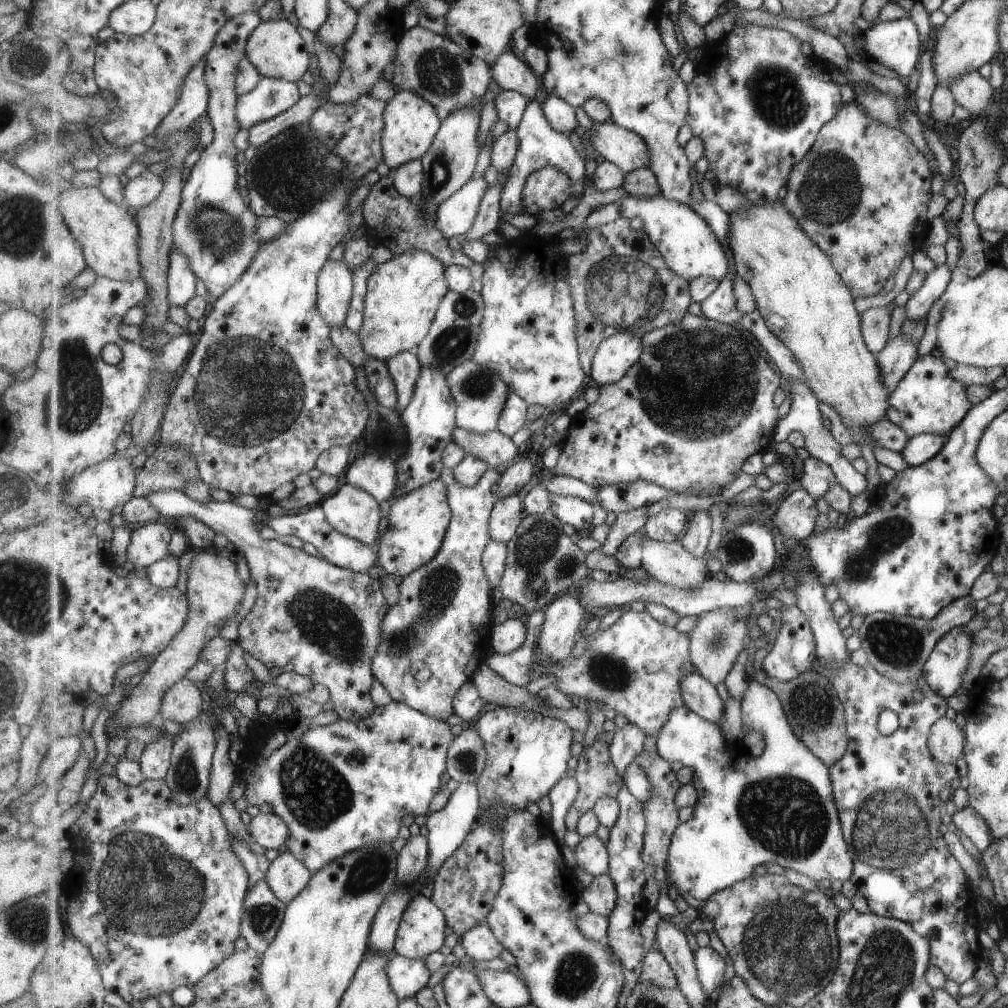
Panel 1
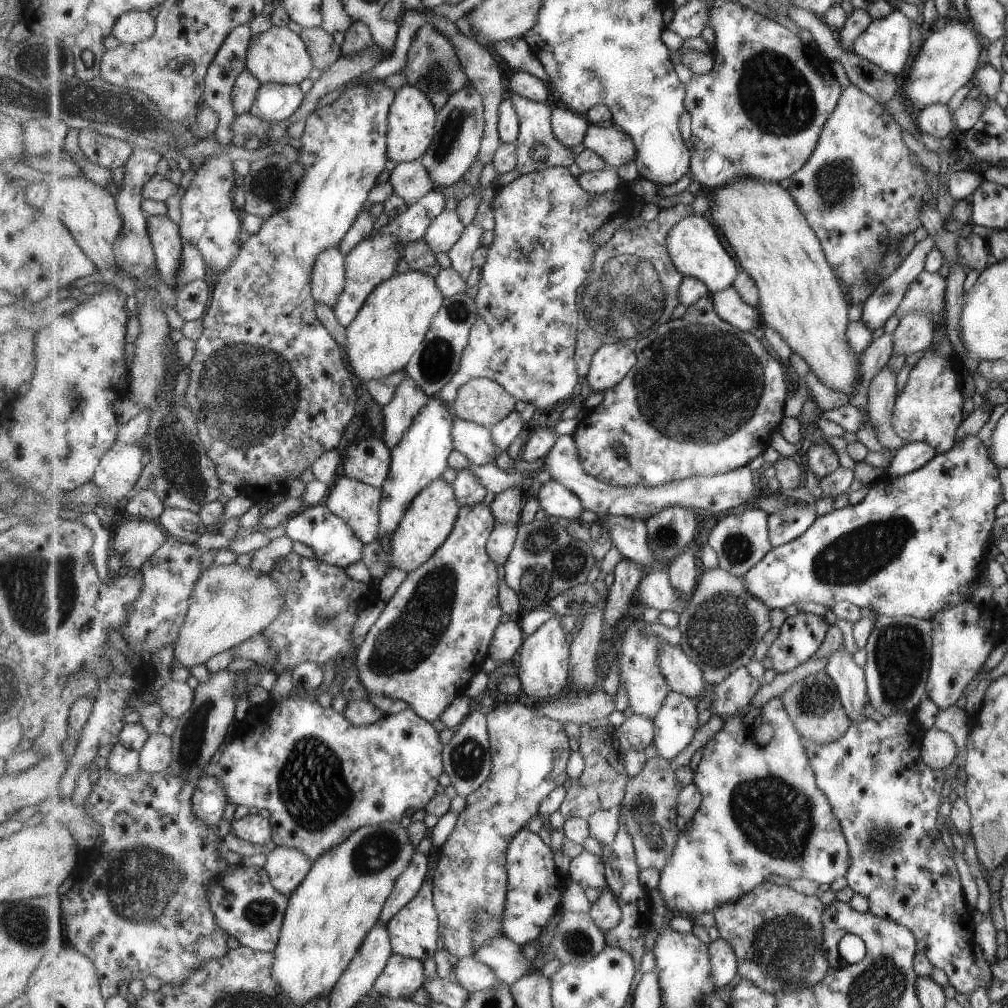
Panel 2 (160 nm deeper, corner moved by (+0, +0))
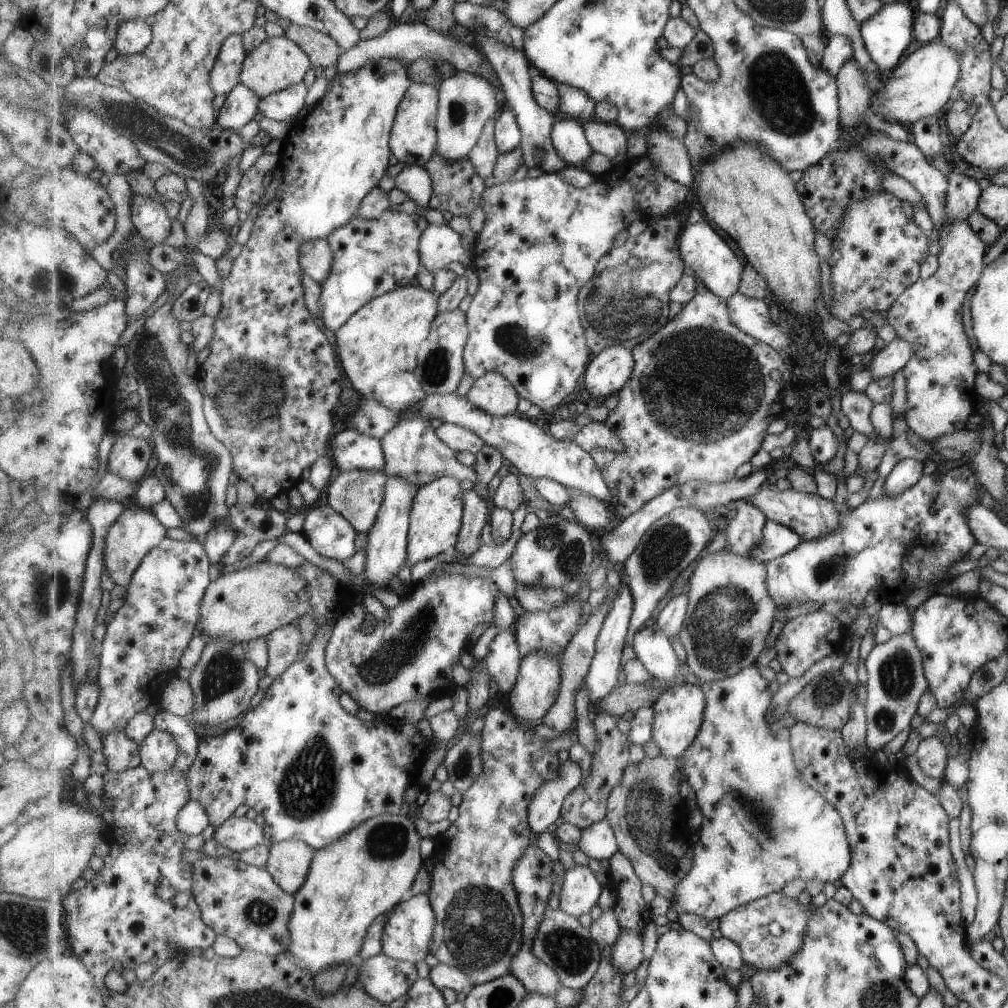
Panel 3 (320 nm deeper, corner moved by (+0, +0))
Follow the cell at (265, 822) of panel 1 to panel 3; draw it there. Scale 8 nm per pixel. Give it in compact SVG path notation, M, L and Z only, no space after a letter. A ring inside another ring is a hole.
M231 817L215 830L212 838L235 856L265 842L264 826L245 817Z

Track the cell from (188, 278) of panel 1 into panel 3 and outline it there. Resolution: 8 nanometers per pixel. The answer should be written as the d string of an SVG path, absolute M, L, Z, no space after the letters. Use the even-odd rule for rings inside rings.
M134 194L131 208L136 230L152 246L163 243L163 240L171 234L173 222L167 214L167 208L161 202Z

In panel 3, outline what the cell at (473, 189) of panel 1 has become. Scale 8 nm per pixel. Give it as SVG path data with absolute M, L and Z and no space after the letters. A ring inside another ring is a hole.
M430 224L420 240L422 266L435 274L455 260L468 267L472 257L461 244L462 237L450 224Z

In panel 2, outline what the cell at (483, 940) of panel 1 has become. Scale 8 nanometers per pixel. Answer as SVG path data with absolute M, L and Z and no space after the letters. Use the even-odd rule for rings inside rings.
M497 937L491 943L482 946L475 958L488 964L503 983L515 984L525 975L529 975L533 961L525 958L523 946L507 937Z

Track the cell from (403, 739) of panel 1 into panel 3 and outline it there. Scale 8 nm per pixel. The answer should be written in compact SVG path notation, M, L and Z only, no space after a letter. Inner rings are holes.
M327 621L320 626L318 633L315 632L314 637L306 648L304 657L295 662L291 668L288 668L281 676L276 677L272 685L267 688L265 698L257 707L250 709L246 715L236 724L235 727L216 735L214 737L202 737L198 746L198 753L192 764L191 770L186 774L190 784L190 798L194 801L203 803L208 810L210 824L218 829L225 824L239 806L247 804L257 813L265 818L264 833L266 839L271 843L280 843L281 841L303 841L312 846L315 850L325 848L339 840L341 836L347 834L353 828L357 828L362 822L370 818L379 816L380 814L398 814L401 812L401 806L405 802L403 794L409 786L418 784L419 772L427 753L429 752L429 742L423 738L423 734L417 730L415 723L401 722L400 720L391 720L391 724L375 722L364 722L359 720L356 715L352 716L347 710L341 706L342 686L338 680L331 674L328 669L326 650L330 643L331 637L337 630L333 621Z

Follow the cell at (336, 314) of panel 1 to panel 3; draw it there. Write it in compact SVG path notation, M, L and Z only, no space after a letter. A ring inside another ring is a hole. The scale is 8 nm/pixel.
M325 239L308 240L301 245L300 263L311 278L321 283L329 276L334 261L334 250Z

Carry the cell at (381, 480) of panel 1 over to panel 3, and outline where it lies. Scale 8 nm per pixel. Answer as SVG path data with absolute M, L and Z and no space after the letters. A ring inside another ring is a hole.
M343 429L334 436L332 456L338 471L384 471L386 467L384 442L355 429Z

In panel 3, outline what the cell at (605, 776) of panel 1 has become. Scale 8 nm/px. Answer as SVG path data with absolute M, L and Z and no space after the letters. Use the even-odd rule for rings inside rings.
M599 711L594 715L594 723L599 733L599 748L593 754L592 769L588 779L583 778L582 783L569 796L566 796L562 810L562 818L567 823L585 830L593 823L608 818L609 797L616 784L619 784L625 769L629 766L630 750L632 742L629 735L619 730L619 715L612 715L605 711Z

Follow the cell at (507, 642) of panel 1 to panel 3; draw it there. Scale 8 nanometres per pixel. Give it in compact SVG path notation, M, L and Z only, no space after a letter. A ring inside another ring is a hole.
M513 626L507 630L501 630L499 634L490 642L488 654L485 657L486 668L491 674L493 685L497 685L499 690L505 694L510 694L515 684L517 684L522 660L519 645L517 642L516 632Z

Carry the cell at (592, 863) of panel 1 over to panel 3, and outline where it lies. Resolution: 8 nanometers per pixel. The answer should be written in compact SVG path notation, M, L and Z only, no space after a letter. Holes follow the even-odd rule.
M577 865L566 870L559 894L560 908L580 920L583 915L588 915L595 908L603 887L593 874L593 870L587 866Z

